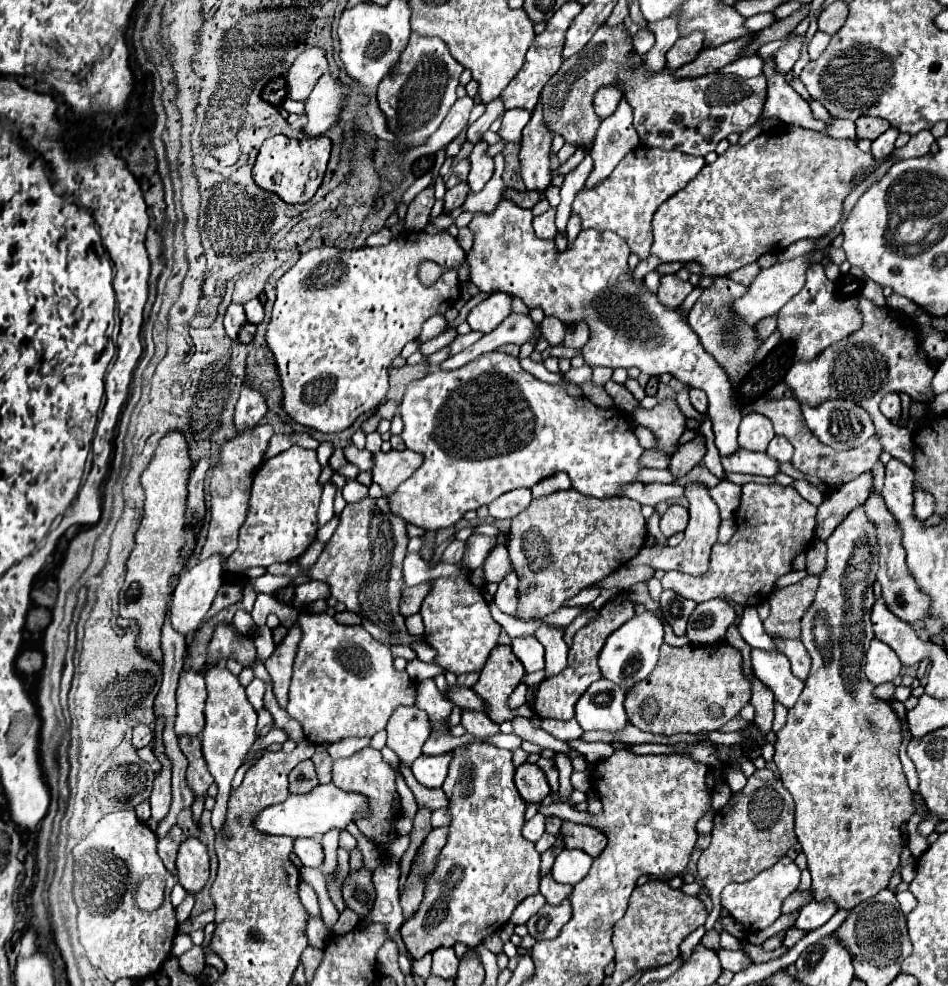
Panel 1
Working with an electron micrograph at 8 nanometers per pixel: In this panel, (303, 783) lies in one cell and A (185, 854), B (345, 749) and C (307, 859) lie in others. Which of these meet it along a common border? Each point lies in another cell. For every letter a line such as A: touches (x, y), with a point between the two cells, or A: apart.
A: apart
B: apart
C: apart

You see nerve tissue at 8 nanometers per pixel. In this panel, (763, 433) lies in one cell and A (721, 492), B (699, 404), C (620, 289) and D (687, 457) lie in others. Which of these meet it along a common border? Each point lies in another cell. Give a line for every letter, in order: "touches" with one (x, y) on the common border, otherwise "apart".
A: apart
B: apart
C: touches (738, 431)
D: apart

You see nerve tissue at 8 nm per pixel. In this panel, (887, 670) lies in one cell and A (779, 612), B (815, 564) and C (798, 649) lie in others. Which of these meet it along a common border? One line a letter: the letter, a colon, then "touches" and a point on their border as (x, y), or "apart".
A: apart
B: apart
C: apart

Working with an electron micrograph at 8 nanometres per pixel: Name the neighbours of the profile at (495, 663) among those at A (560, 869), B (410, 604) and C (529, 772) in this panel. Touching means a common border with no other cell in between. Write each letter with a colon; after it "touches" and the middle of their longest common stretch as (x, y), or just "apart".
A: apart
B: apart
C: apart

